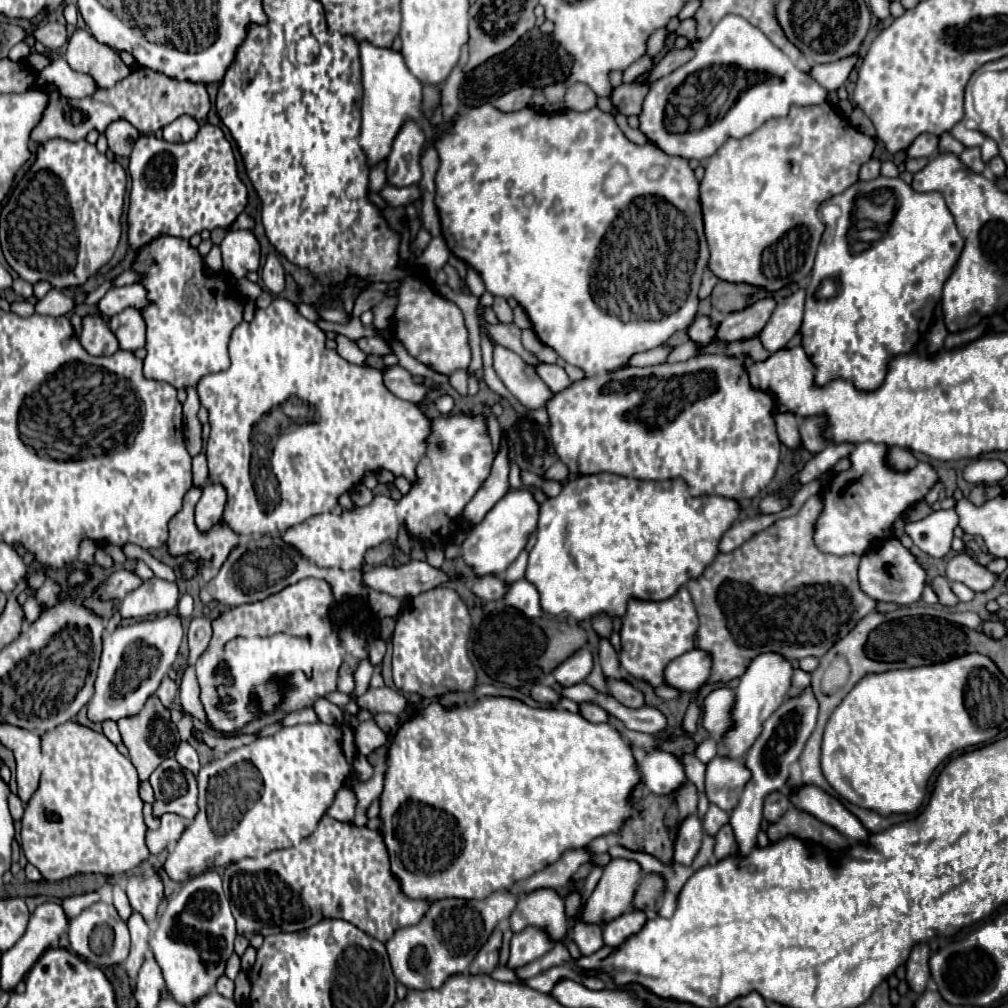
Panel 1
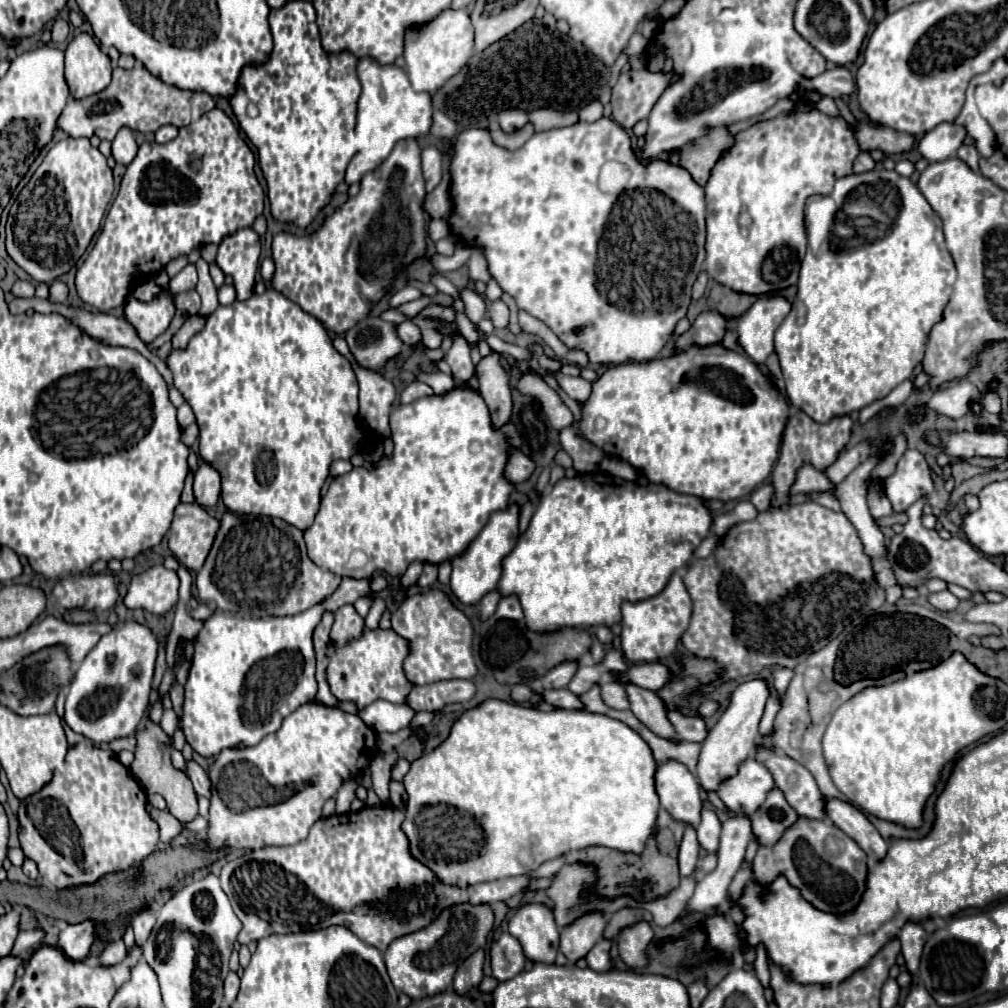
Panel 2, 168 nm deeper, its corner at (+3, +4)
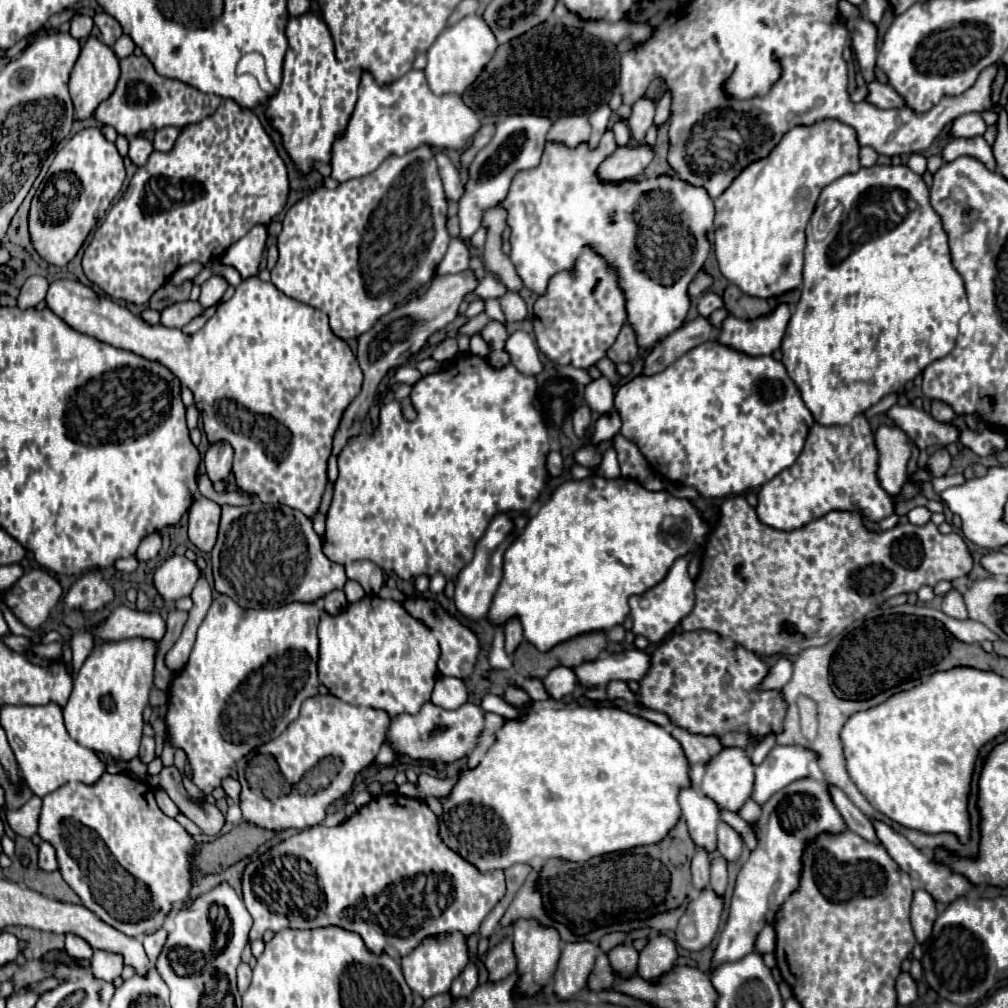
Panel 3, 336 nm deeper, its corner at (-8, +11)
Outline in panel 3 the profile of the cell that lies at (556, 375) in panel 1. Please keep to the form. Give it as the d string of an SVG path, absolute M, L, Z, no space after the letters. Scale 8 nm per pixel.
M604 376L586 386L584 398L586 398L588 406L592 408L592 412L596 412L598 416L614 410L614 388L608 382L608 378L604 378Z

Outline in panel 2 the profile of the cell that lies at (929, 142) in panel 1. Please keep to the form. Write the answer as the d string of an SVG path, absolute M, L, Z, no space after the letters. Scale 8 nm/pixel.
M941 123L935 129L927 131L917 141L917 151L927 161L943 161L953 157L965 139L965 129L955 123Z

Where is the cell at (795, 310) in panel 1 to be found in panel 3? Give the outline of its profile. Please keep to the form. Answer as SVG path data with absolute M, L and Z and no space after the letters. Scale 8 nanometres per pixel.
M780 304L772 314L756 320L740 320L728 314L716 332L714 342L748 356L768 356L780 348L788 318L790 312L786 304Z

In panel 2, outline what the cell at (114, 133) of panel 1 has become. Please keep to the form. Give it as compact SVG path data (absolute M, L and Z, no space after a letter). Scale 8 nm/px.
M123 127L115 135L111 151L113 151L113 157L115 157L117 163L129 165L135 159L135 155L137 155L137 143L135 143L135 137L133 137L133 133L131 133L129 127Z

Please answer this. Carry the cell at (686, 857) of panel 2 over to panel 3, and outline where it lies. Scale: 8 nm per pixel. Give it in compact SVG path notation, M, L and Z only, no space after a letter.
M698 848L692 858L692 884L696 890L706 890L708 882L710 882L710 856Z

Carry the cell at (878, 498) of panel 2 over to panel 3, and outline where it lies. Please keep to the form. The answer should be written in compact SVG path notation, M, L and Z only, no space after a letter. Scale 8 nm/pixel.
M880 426L876 430L876 448L880 450L880 484L890 496L898 496L904 482L908 480L906 468L912 456L912 444L898 426Z

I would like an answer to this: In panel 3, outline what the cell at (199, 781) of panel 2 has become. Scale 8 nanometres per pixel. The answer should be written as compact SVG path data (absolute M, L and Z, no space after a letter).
M226 778L224 784L222 784L222 788L226 790L226 794L228 794L234 802L238 802L238 798L240 798L240 782L238 782L238 780Z

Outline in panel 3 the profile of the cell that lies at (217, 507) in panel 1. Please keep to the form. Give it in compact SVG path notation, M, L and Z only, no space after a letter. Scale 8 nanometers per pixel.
M228 442L210 444L204 456L204 464L206 464L206 474L210 476L212 482L224 480L232 472L232 456L234 456L234 450Z

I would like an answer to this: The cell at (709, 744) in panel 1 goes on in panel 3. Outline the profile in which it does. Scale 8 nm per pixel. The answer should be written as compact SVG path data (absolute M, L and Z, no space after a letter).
M726 810L720 812L720 818L722 818L726 824L730 824L730 826L740 834L740 838L744 840L744 844L746 844L748 850L754 850L754 848L756 848L756 836L754 836L754 830L752 830L752 826L750 826L748 822L744 822L738 814L728 814Z

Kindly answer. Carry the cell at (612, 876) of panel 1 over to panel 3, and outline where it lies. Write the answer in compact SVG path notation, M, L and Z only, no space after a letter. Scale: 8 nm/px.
M590 942L564 944L558 970L554 974L554 994L560 1000L570 1000L582 988L586 988L586 980L594 968L598 946Z

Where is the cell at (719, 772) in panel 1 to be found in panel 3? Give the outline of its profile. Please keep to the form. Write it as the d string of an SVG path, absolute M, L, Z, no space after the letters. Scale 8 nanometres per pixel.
M776 744L760 766L756 766L756 782L752 800L758 804L768 802L772 794L792 784L794 780L810 774L810 762L818 760L818 754L804 746L780 746Z

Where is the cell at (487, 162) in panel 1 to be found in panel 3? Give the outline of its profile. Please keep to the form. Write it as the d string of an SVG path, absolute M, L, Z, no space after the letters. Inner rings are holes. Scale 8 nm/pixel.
M606 130L598 148L596 150L588 150L586 144L570 150L566 146L558 146L558 144L548 144L546 150L544 150L544 158L540 162L540 166L536 170L526 170L526 172L520 172L516 174L512 186L510 186L510 192L508 192L508 198L502 202L502 206L508 210L508 226L512 228L512 234L510 234L510 244L512 244L512 252L510 252L510 260L514 262L516 266L516 272L518 276L522 278L524 286L530 288L532 292L536 294L544 294L544 286L548 284L548 278L560 270L568 270L568 266L572 266L572 262L576 260L576 254L580 252L580 246L596 246L596 250L600 250L600 254L612 254L612 258L616 258L616 266L620 266L620 282L624 282L624 294L628 294L628 324L634 326L636 334L638 334L638 346L642 348L650 348L654 346L658 340L662 340L664 336L672 334L674 330L678 330L684 320L686 320L686 314L688 314L688 308L690 308L690 296L688 296L688 284L692 282L692 278L698 274L698 270L702 268L706 256L708 256L708 250L710 250L710 244L706 240L706 232L712 228L712 220L715 216L714 202L708 198L708 194L704 194L704 190L696 190L696 186L688 186L686 182L680 182L680 180L674 180L672 176L662 176L662 178L648 178L648 180L642 180L638 184L600 184L596 182L596 166L608 156L612 154L612 150L616 150L616 140L614 140L614 134L612 130ZM612 210L616 210L616 222L608 222L608 214L612 214Z

